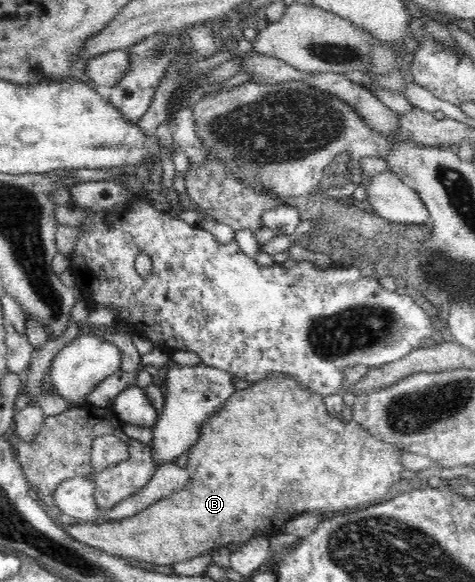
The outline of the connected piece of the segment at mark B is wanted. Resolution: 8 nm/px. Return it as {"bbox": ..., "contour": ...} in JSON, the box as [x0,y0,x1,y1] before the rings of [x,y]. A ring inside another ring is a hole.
{"bbox":[60,374,407,565],"contour":[[[270,374],[268,378],[264,378],[260,382],[254,382],[251,385],[249,389],[236,390],[226,400],[226,404],[222,406],[222,411],[219,411],[213,418],[203,424],[199,442],[195,443],[195,446],[187,453],[189,463],[185,470],[188,470],[191,480],[186,489],[178,491],[176,494],[170,494],[166,498],[160,498],[158,502],[154,502],[146,510],[130,518],[104,524],[60,524],[61,527],[78,542],[82,542],[96,550],[102,550],[107,554],[112,554],[114,557],[129,557],[156,565],[167,565],[212,554],[217,549],[229,547],[232,543],[244,544],[255,533],[278,534],[281,532],[286,519],[306,511],[314,511],[314,513],[320,513],[320,515],[328,517],[340,514],[343,510],[354,510],[357,506],[364,508],[364,504],[368,504],[368,507],[377,505],[382,503],[382,498],[390,492],[390,488],[393,485],[402,481],[401,472],[404,469],[403,464],[401,464],[402,456],[407,453],[402,447],[398,447],[396,443],[384,443],[374,438],[366,429],[360,427],[358,423],[354,423],[354,420],[346,423],[341,415],[328,415],[324,397],[316,392],[307,390],[305,386],[298,384],[289,374]]]}

